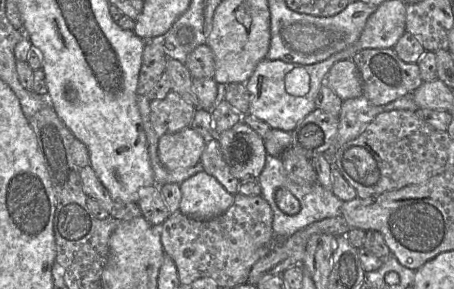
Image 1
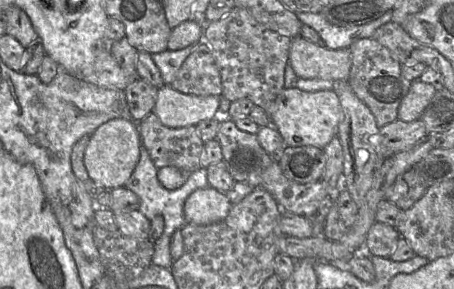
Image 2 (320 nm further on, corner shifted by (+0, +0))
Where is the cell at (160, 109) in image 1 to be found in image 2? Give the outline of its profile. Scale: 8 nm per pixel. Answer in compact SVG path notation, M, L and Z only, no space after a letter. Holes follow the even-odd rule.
M151 112L138 122L138 129L141 143L158 169L172 166L192 173L202 167L201 155L205 142L200 138L196 126L170 128L163 125L157 115Z

